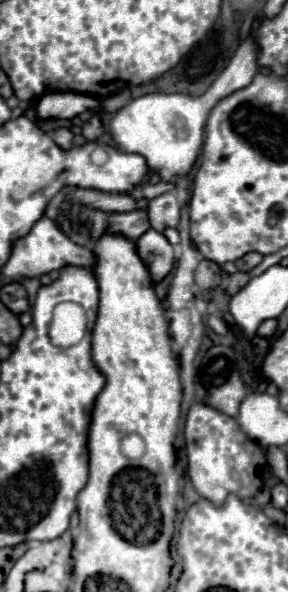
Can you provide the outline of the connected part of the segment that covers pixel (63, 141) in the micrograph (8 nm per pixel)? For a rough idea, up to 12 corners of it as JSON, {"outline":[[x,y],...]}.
{"outline":[[58,129],[54,143],[62,149],[72,149],[72,131]]}

